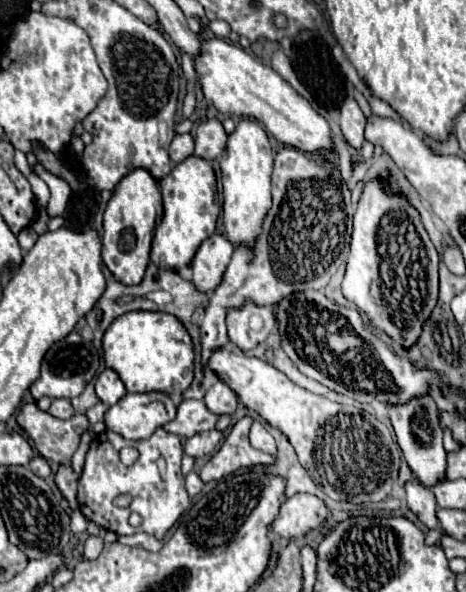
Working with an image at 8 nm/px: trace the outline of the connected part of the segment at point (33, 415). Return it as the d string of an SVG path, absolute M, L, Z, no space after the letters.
M30 401L30 403L24 403L24 405L20 407L20 413L16 415L16 423L18 423L20 429L24 429L24 433L28 433L28 437L34 441L34 449L36 449L44 459L48 459L50 463L58 465L58 469L56 469L56 485L58 485L60 493L68 499L70 507L72 507L72 509L78 509L77 489L80 475L73 470L71 459L74 455L74 451L76 451L78 445L80 445L80 437L90 429L88 417L86 417L84 413L74 413L70 419L58 419L58 417L50 415L48 411L38 409L36 401Z

